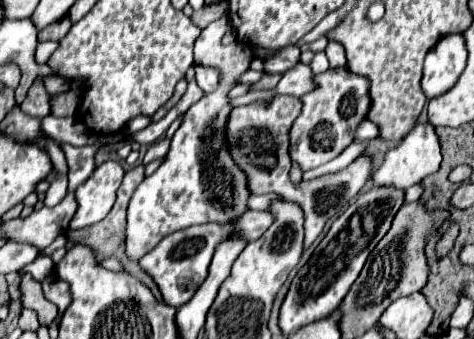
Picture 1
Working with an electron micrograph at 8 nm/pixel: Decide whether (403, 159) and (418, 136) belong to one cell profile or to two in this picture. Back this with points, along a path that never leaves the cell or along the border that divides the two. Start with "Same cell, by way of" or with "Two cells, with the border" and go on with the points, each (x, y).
Same cell, by way of (409, 148)

